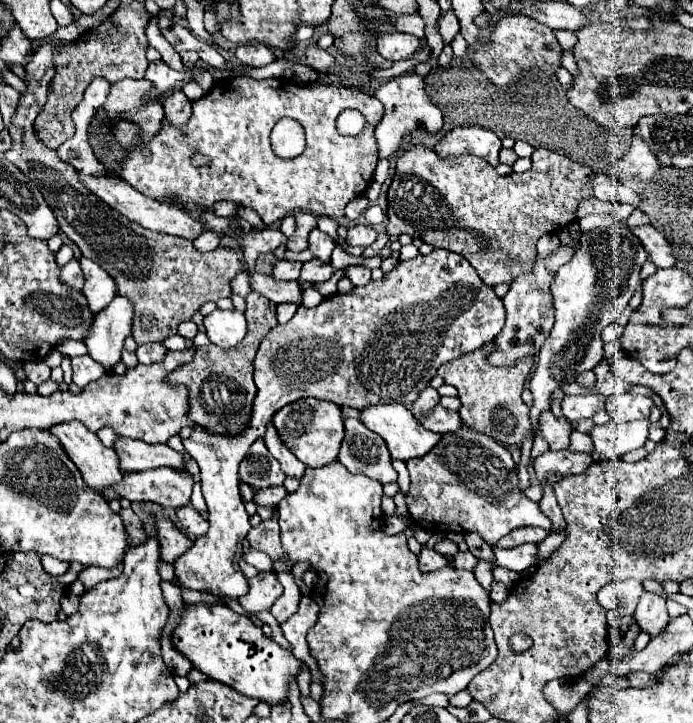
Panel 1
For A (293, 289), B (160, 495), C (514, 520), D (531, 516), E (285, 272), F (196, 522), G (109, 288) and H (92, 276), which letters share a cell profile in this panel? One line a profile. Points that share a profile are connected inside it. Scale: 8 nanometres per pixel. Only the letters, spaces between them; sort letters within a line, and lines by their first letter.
A
B
C D
E
F
G H

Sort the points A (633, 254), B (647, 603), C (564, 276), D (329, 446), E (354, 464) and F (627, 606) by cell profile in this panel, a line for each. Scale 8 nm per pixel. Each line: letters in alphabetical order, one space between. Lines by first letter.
A C
B
D
E
F

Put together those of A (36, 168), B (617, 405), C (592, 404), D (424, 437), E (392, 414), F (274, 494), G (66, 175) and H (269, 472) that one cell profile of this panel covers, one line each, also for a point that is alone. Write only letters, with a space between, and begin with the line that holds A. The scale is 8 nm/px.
A G
B
C
D E
F
H

